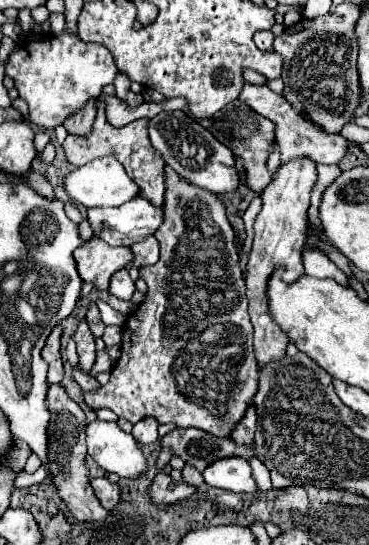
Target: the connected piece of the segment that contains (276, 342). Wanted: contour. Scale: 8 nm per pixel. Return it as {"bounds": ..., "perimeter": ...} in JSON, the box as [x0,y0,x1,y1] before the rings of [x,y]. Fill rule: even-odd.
{"bounds":[245,159,317,367],"perimeter":[[[293,159],[285,165],[281,165],[271,185],[261,193],[263,207],[259,215],[255,217],[253,225],[253,245],[251,255],[247,263],[245,283],[247,283],[247,297],[249,297],[249,315],[253,323],[253,345],[255,345],[255,357],[261,367],[265,367],[269,361],[277,361],[285,357],[285,347],[289,343],[289,337],[279,329],[279,325],[269,315],[269,303],[267,303],[267,281],[277,271],[283,269],[281,279],[289,279],[291,285],[295,279],[303,275],[303,263],[301,263],[301,249],[305,245],[305,231],[307,231],[307,209],[309,209],[309,195],[317,181],[315,163],[309,159]]]}

